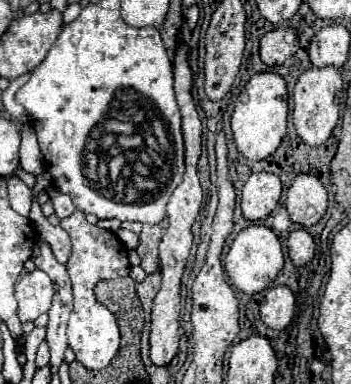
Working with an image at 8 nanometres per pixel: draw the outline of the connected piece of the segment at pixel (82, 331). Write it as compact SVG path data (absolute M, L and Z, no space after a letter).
M74 212L72 216L60 220L60 226L72 238L72 256L66 264L74 288L74 310L70 314L70 322L66 330L68 346L74 350L76 360L82 362L86 368L106 368L118 352L120 334L118 334L116 316L94 300L94 286L102 278L128 276L130 272L128 250L124 248L124 244L118 240L114 232L88 224L82 212Z

